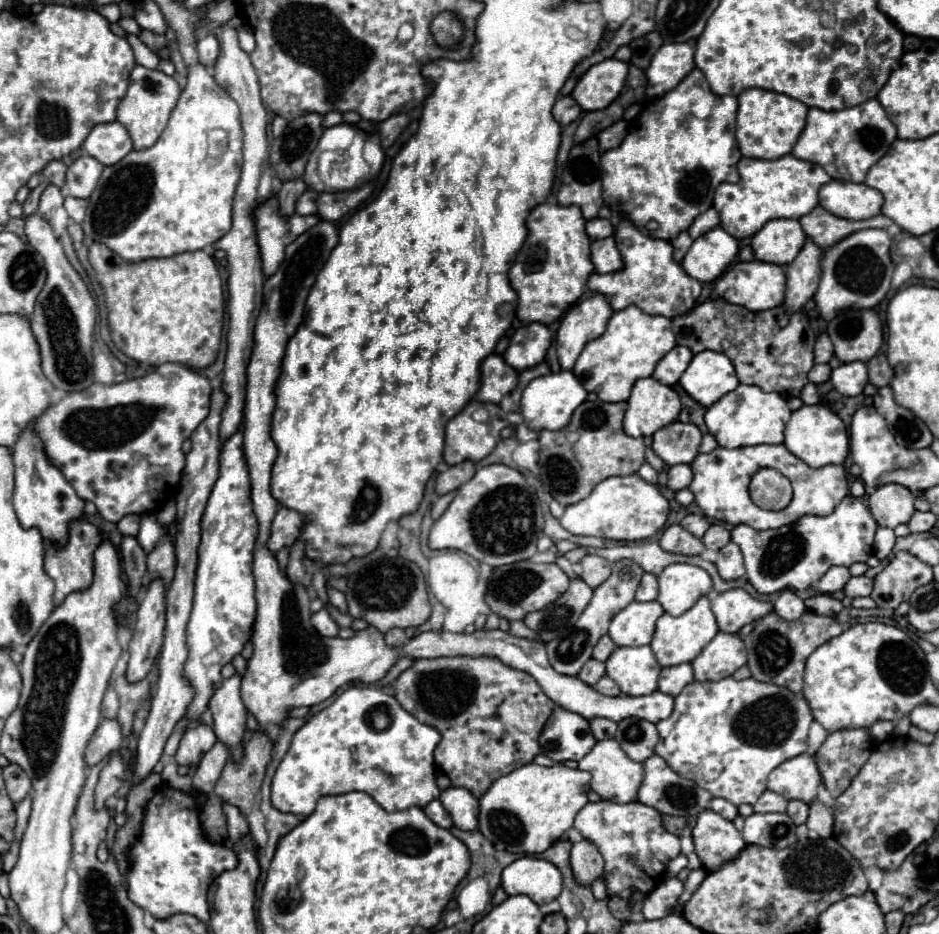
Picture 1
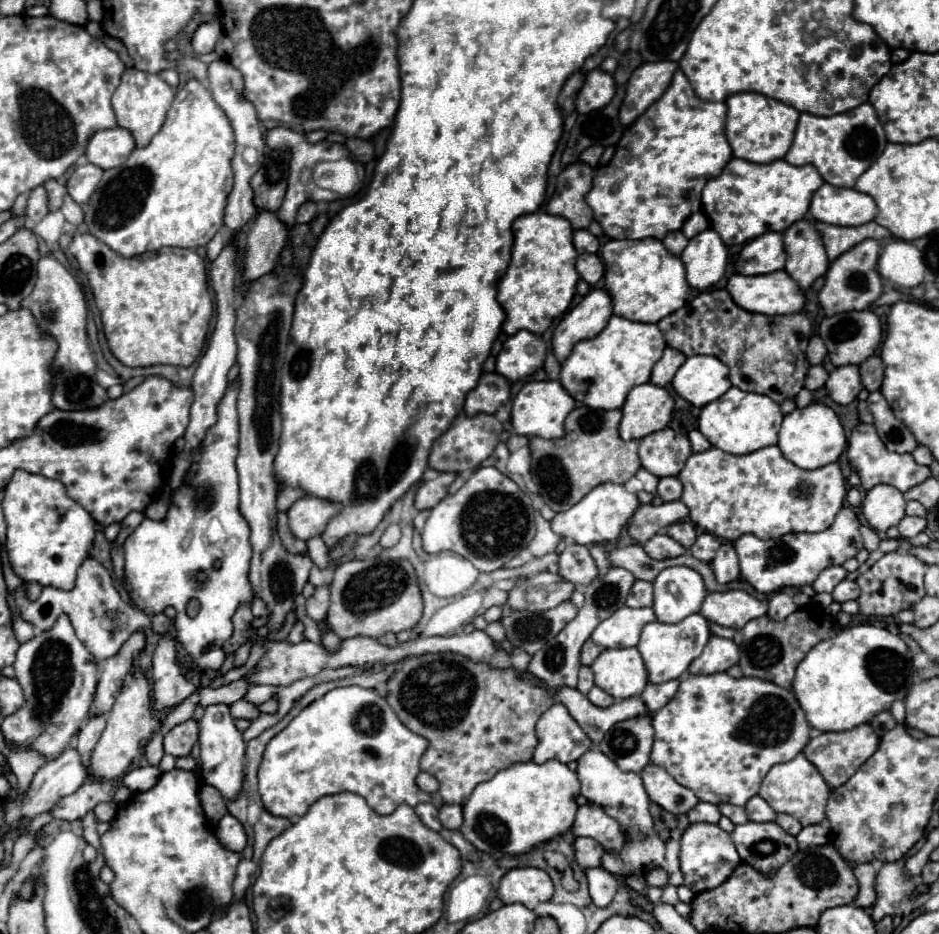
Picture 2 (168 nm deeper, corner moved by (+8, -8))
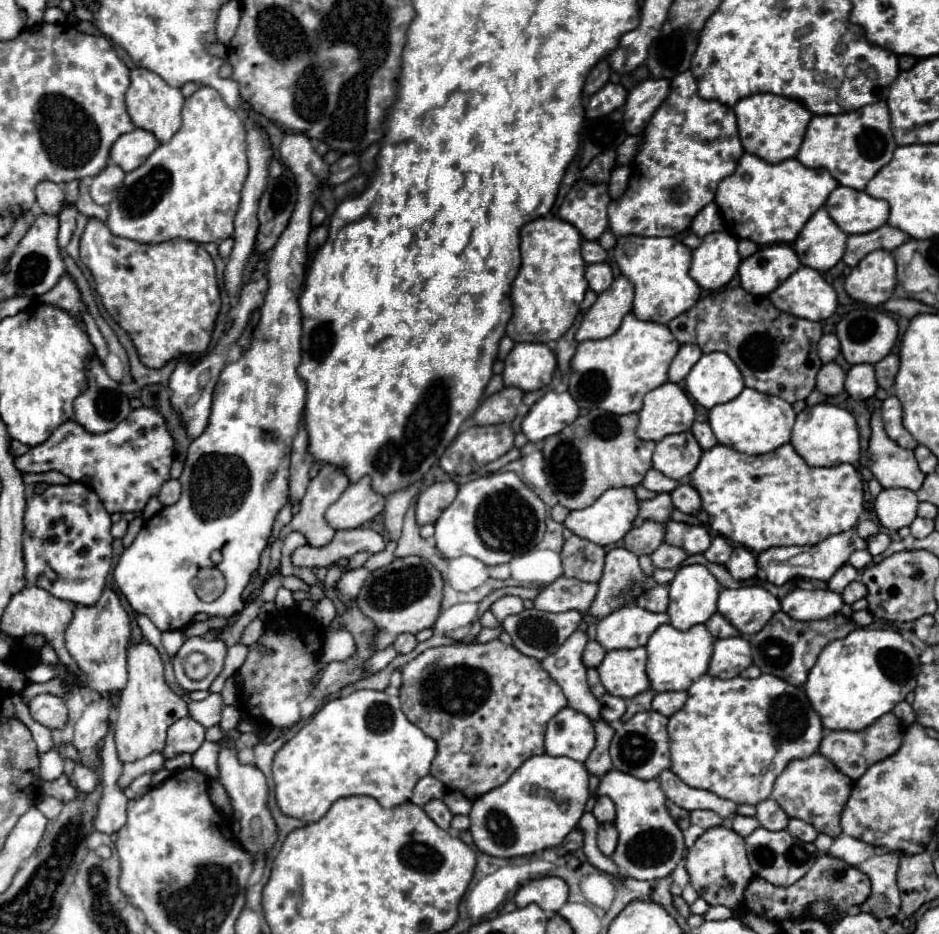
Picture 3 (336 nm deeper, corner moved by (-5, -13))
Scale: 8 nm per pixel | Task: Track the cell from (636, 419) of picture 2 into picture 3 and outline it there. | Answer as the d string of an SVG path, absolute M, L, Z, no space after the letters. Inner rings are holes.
M673 382L645 394L643 408L639 412L637 436L641 440L659 442L661 438L677 432L685 432L695 422L695 408L689 396Z

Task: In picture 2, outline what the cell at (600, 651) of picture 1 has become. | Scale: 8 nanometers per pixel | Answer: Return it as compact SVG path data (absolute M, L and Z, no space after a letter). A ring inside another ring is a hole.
M588 639L588 641L586 641L586 645L582 647L580 663L582 663L582 665L592 665L592 663L594 663L594 659L600 655L600 651L602 651L602 647L600 647L600 645L596 645L592 639Z

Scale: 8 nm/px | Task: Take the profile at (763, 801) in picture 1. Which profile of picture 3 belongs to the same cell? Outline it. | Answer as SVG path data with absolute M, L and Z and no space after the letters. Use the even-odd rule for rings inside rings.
M767 798L767 800L757 804L757 816L755 818L767 830L783 830L789 822L789 816L781 810L781 806L773 798Z

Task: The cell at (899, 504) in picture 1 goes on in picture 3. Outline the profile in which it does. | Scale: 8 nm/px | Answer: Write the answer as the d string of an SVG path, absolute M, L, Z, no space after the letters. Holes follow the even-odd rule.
M907 488L881 490L881 494L873 502L873 508L877 512L881 526L893 532L903 526L909 526L915 520L917 506L919 506L919 500L915 492Z

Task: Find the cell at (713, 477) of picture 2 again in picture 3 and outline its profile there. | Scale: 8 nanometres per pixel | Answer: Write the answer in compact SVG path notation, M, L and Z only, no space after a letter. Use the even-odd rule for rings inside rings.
M717 444L703 452L699 466L687 476L687 482L699 492L703 502L701 508L709 514L709 526L727 540L741 544L755 554L767 550L769 546L817 544L827 536L857 526L865 510L863 480L855 466L841 464L835 468L811 468L803 462L791 444L783 444L775 452L761 456L741 454L733 448Z

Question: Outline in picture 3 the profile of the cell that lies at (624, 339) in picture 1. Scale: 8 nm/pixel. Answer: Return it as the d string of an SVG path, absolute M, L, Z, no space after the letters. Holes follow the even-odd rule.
M627 314L621 328L613 336L603 340L587 340L577 346L577 366L575 356L571 360L569 394L583 410L599 408L619 416L639 412L643 396L655 386L667 382L667 370L679 346L681 344L675 342L675 336L665 324L643 322L633 314Z

